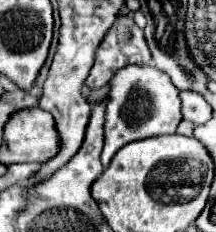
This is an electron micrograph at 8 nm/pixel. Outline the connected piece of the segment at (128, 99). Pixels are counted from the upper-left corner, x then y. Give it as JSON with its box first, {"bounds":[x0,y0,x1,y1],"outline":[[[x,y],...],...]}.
{"bounds":[101,65,183,167],"outline":[[[129,65],[117,71],[117,75],[111,81],[109,97],[111,101],[105,113],[105,147],[101,153],[103,167],[107,167],[111,157],[129,141],[139,141],[157,135],[173,135],[179,121],[183,119],[179,89],[173,85],[167,73],[153,65]]]}

